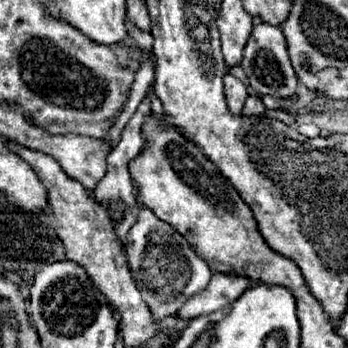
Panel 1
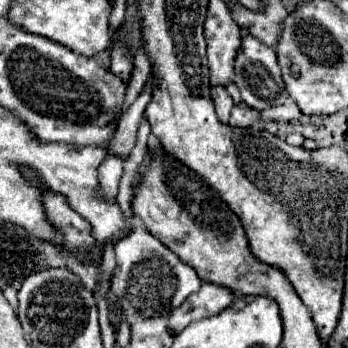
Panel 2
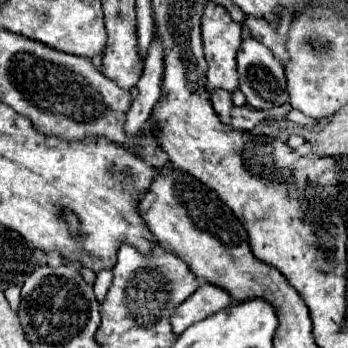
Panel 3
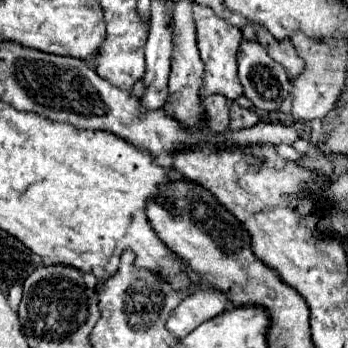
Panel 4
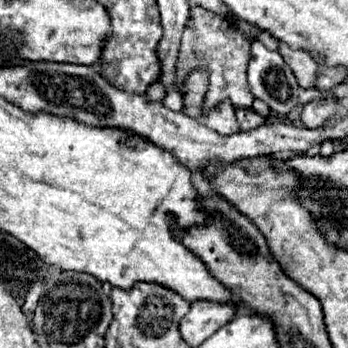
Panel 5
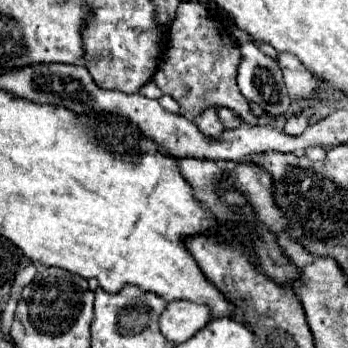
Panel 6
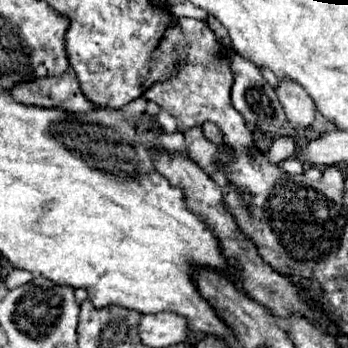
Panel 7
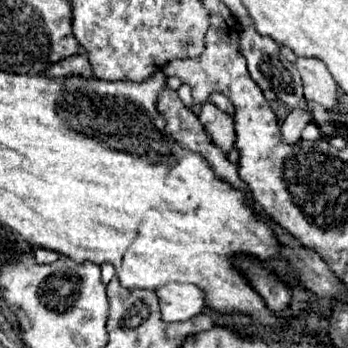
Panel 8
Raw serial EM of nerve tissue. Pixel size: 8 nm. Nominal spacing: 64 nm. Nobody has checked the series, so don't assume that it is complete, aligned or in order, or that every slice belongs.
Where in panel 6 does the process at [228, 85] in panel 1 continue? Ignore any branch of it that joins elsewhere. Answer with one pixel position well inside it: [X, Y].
[208, 123]

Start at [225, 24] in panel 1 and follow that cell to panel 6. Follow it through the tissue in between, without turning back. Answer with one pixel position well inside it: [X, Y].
[200, 71]

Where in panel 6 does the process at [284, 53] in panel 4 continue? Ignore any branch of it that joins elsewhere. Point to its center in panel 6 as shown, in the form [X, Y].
[302, 85]

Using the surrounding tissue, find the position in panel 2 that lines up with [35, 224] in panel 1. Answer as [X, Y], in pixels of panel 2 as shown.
[23, 235]

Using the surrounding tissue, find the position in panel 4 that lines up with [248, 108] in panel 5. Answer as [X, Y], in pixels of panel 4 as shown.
[237, 107]

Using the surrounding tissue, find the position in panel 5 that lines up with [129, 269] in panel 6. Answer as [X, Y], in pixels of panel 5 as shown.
[144, 273]

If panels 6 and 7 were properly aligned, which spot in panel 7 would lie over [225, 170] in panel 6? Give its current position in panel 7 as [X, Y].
[215, 184]

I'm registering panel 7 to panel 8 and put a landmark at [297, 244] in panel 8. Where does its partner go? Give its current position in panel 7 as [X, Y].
[273, 275]

